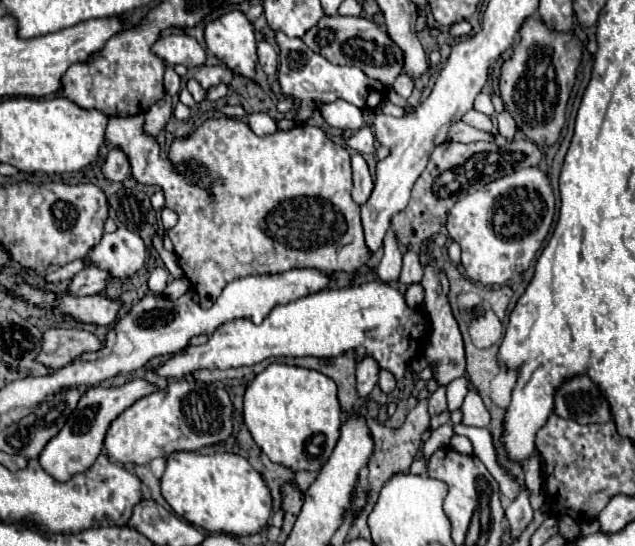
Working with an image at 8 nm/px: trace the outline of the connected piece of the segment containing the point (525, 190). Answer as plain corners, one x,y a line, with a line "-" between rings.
536,167
516,171
468,193
454,203
446,217
452,241
462,249
462,267
472,281
502,285
512,275
524,273
548,235
554,219
554,193
546,173

